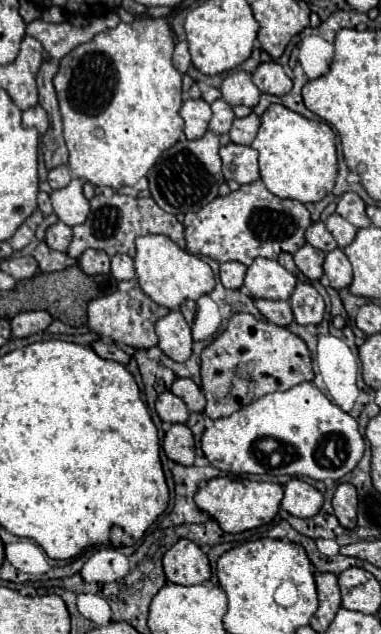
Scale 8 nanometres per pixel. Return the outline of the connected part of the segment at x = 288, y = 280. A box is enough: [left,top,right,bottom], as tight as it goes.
[245,258,297,300]

